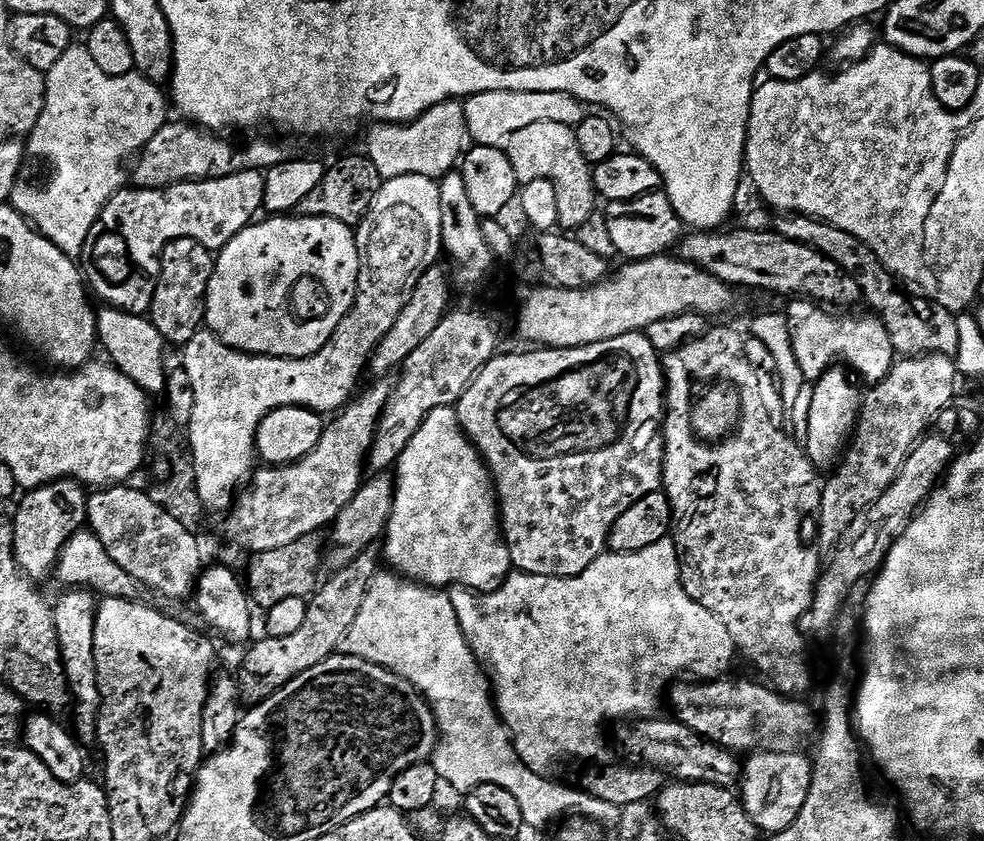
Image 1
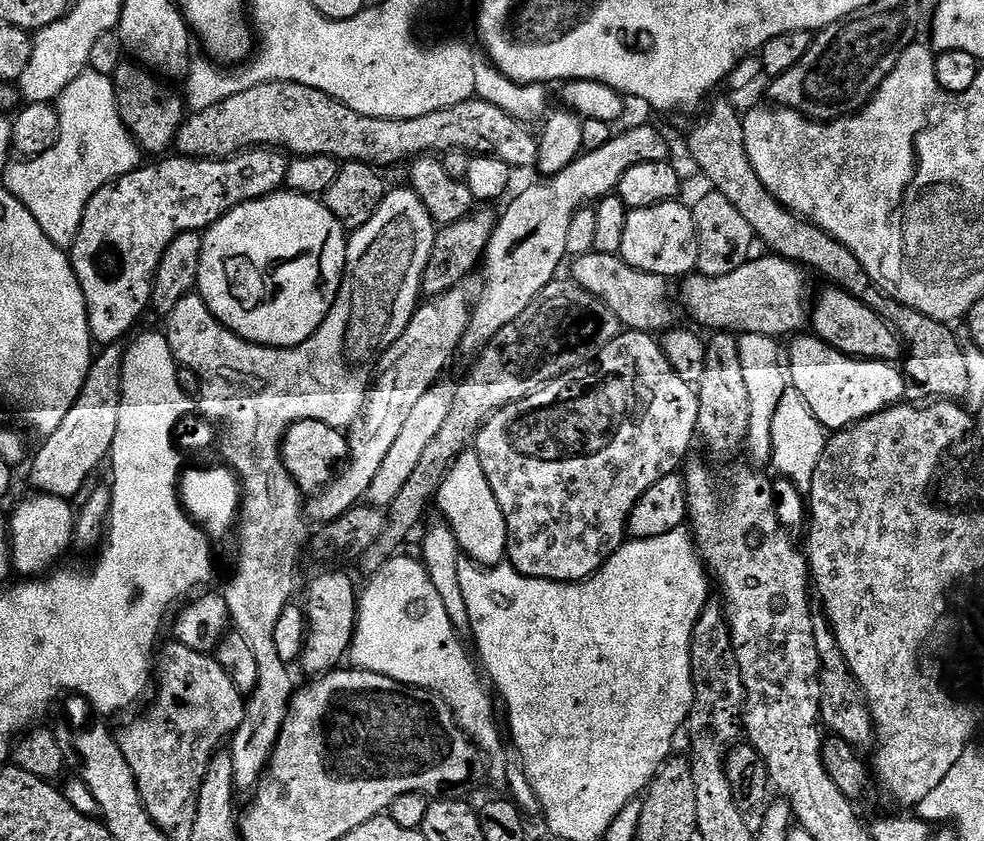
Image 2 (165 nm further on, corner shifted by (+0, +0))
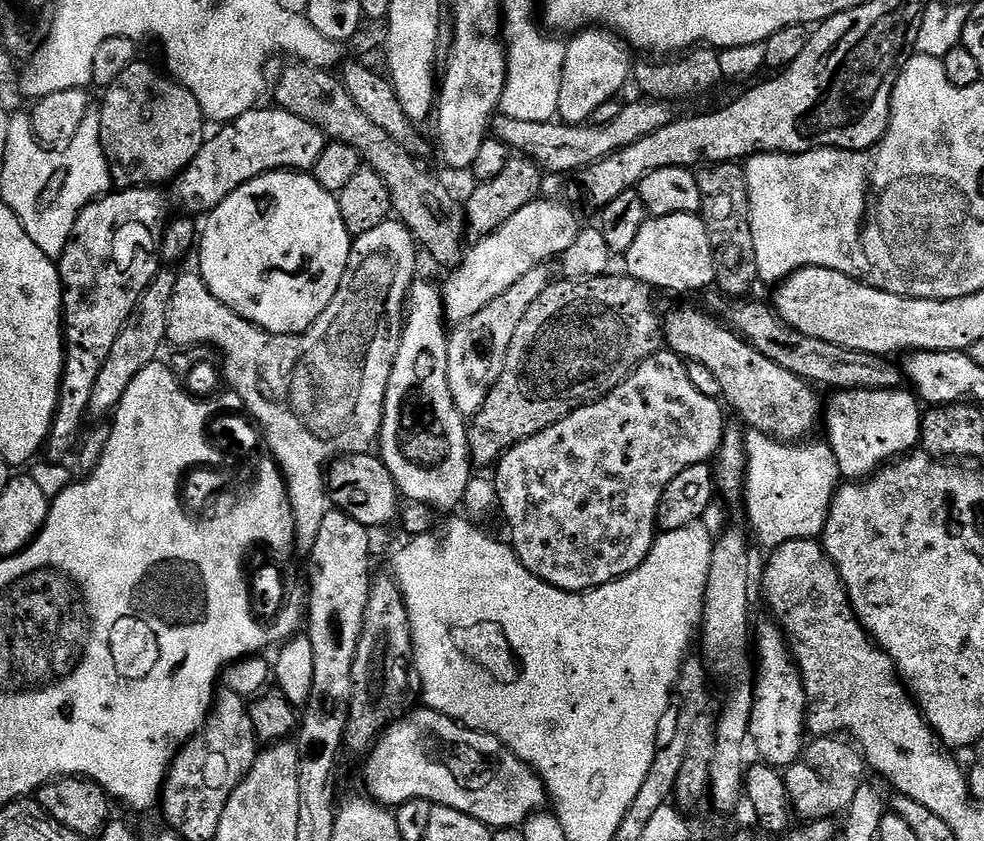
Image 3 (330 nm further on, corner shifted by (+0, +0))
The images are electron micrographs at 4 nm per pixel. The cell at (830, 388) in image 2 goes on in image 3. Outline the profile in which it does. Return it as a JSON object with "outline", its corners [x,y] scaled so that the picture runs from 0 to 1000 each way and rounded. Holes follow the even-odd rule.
{"outline":[[[915,461],[863,466],[850,464],[842,471],[846,472],[839,476],[835,504],[841,508],[839,527],[851,546],[855,567],[873,573],[885,566],[891,556],[924,541],[930,534],[927,532],[935,528],[937,485],[926,465]]]}

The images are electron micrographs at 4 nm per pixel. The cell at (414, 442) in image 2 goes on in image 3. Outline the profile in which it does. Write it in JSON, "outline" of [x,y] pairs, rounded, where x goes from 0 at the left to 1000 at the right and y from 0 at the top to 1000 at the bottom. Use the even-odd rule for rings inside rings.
{"outline":[[[550,316],[539,321],[514,350],[506,350],[502,359],[495,361],[486,373],[476,380],[466,382],[463,391],[458,391],[455,401],[455,459],[460,480],[473,497],[479,497],[490,488],[496,466],[506,454],[506,445],[510,445],[510,435],[514,430],[514,416],[518,416],[518,402],[522,402],[522,392],[526,392],[526,383],[530,383],[535,369],[543,364],[547,350],[559,337],[556,317]]]}

